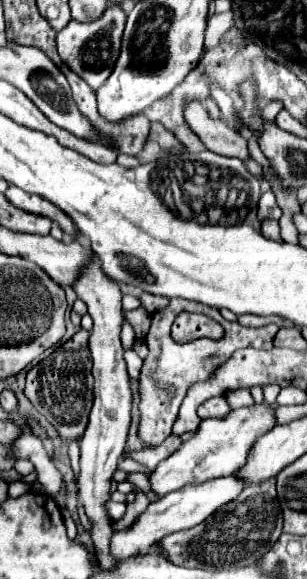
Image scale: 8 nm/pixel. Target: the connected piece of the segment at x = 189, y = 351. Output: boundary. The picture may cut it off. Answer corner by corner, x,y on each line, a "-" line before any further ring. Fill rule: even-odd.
182,298
170,300
167,307
153,314
149,332
144,339
149,353
148,358
142,364
140,382
138,382
138,392
140,392
138,438
150,446
162,444
172,434
172,424
178,416
178,408
188,392
188,386
192,386
198,380
212,378
216,366
222,366
240,348
272,350
276,332
278,332
276,324
262,326
262,328
246,328
246,326
240,326
238,322
224,320
218,310
208,310
208,306
196,306
196,302
184,302
-
180,312
202,312
202,314
214,318
218,324
222,324
224,336
220,340
198,338
188,344
176,344
170,333
171,326

